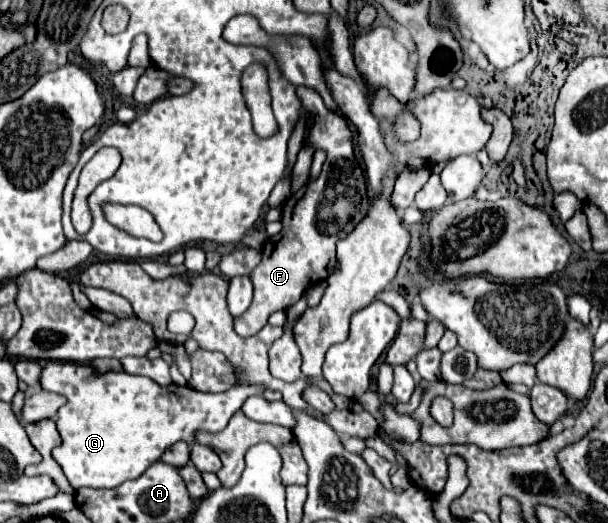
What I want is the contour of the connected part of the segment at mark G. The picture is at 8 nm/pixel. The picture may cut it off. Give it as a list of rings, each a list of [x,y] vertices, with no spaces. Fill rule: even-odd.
[[[46,362],[40,374],[40,388],[48,392],[56,392],[66,396],[66,404],[60,408],[57,414],[57,430],[62,436],[62,446],[54,448],[52,458],[60,464],[62,472],[66,474],[70,486],[74,490],[78,488],[116,488],[126,480],[134,480],[152,466],[168,446],[184,440],[190,446],[194,444],[194,432],[206,430],[206,432],[220,432],[230,416],[242,408],[244,400],[254,394],[262,394],[262,384],[238,384],[234,388],[228,388],[222,394],[204,394],[196,392],[186,386],[158,386],[156,382],[144,378],[144,376],[130,376],[124,372],[108,372],[102,376],[94,376],[92,368],[72,362]]]

